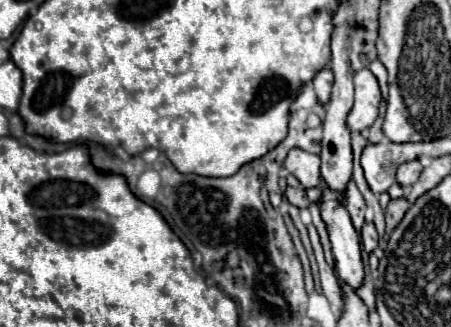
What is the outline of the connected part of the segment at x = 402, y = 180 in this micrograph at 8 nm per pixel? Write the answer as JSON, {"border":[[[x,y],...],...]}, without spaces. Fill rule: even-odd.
{"border":[[[408,161],[408,163],[402,163],[396,171],[396,183],[404,189],[412,187],[416,183],[416,179],[420,177],[422,173],[422,165],[418,161]]]}

